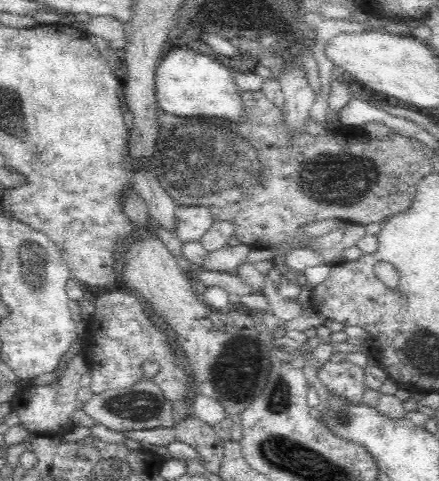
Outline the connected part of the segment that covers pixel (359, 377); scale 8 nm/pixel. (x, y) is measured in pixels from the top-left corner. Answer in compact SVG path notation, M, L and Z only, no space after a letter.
M328 360L318 371L318 379L331 393L343 395L354 403L363 401L366 391L366 372L364 368L348 360L333 363Z

